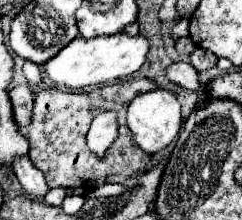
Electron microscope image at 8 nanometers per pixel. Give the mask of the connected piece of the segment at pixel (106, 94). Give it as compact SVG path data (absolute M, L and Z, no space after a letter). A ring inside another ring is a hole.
M134 79L134 81L126 81L124 85L120 83L106 85L102 89L94 89L86 93L62 93L58 89L44 89L36 93L32 121L30 125L20 127L18 131L28 139L30 143L28 155L34 161L34 165L44 173L48 187L72 187L72 189L94 191L106 183L124 183L130 177L146 173L150 157L144 151L140 151L132 141L130 129L126 125L126 109L136 93L144 93L152 89L158 89L154 81ZM104 111L116 113L118 137L104 153L104 157L96 157L86 145L86 133L90 129L92 119Z

